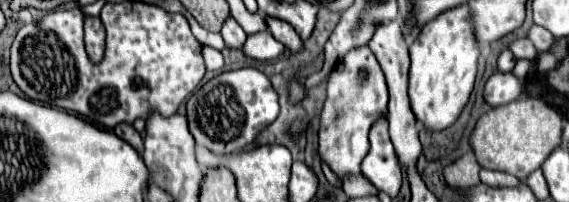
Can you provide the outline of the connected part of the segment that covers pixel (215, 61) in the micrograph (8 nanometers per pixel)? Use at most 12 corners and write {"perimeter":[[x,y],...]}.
{"perimeter":[[202,46],[208,70],[220,70],[224,58],[220,50]]}

